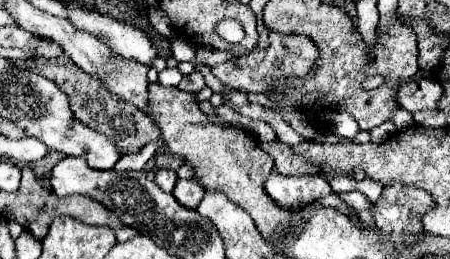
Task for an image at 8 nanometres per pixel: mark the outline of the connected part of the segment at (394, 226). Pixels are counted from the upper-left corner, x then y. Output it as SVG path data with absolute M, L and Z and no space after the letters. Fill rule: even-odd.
M396 182L396 184L384 186L384 192L378 198L378 202L372 204L372 216L376 220L378 230L382 234L388 234L388 240L392 240L392 242L412 242L414 236L424 232L422 222L420 222L420 212L424 212L430 206L434 206L434 200L428 192L424 192L422 188L416 188L416 186Z

